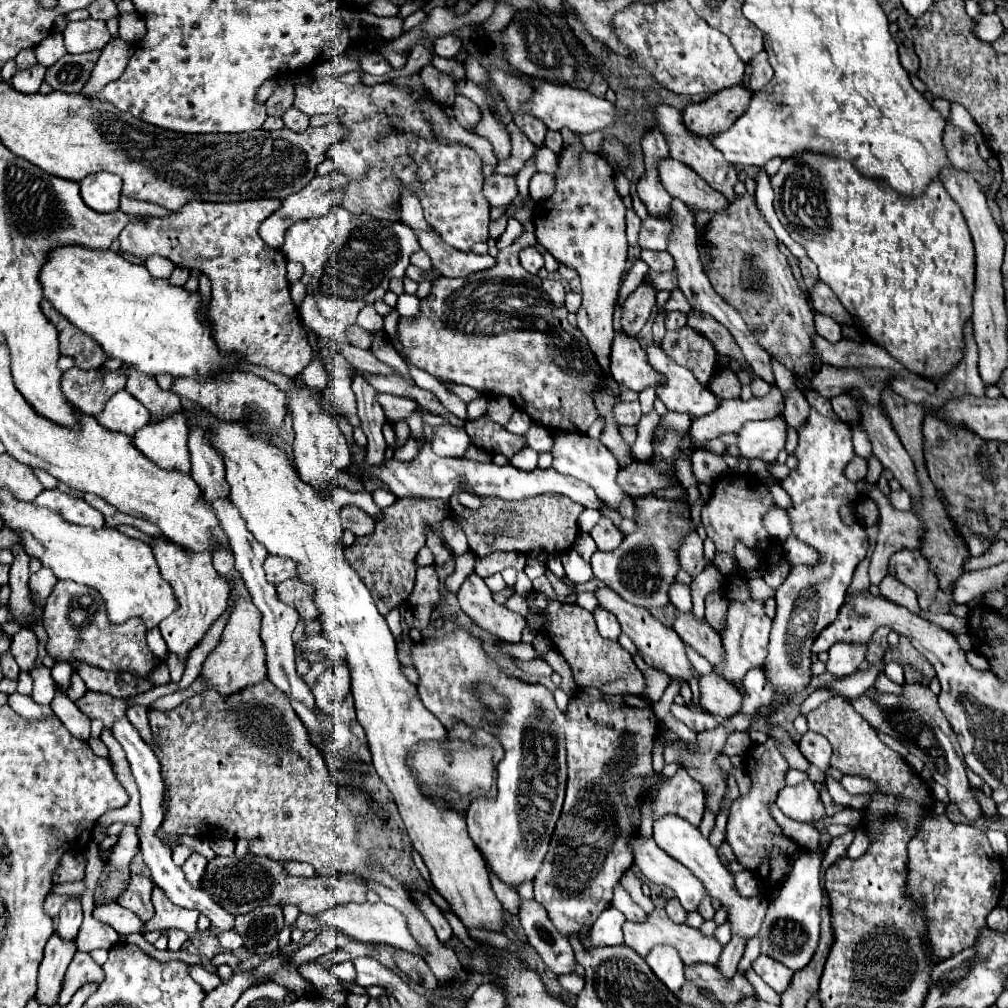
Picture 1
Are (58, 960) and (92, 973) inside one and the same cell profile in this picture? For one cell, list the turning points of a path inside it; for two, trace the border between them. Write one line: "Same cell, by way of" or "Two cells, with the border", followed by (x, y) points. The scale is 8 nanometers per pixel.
Two cells, with the border (58, 1002), (67, 967), (69, 966), (69, 963), (71, 963), (71, 961), (73, 960), (73, 955), (75, 955), (75, 953), (78, 950)

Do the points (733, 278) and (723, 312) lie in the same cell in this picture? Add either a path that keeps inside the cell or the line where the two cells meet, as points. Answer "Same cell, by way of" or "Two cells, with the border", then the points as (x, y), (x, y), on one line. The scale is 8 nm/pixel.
Two cells, with the border (706, 273), (717, 293), (720, 293), (727, 303), (732, 304), (733, 307), (737, 308), (737, 311), (741, 312), (747, 327)

